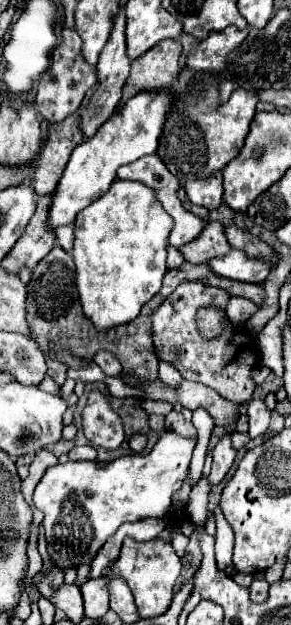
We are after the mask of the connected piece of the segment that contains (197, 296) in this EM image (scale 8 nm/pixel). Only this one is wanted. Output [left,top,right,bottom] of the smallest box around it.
[153,282,257,404]

